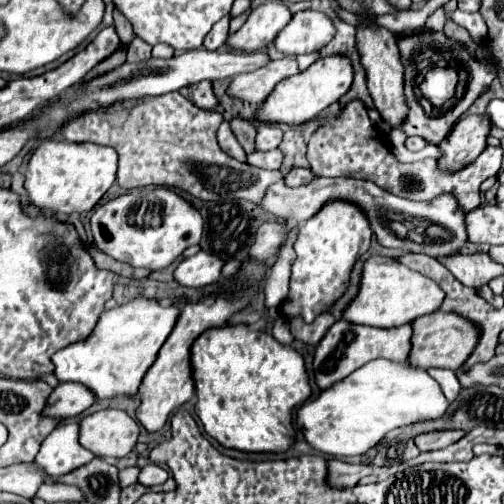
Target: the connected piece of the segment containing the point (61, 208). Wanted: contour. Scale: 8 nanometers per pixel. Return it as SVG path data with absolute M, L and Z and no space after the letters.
M46 139L38 145L38 149L34 149L26 167L24 187L28 191L28 201L40 211L50 209L66 215L90 211L114 183L116 165L118 157L112 147L92 143L74 145L72 141Z

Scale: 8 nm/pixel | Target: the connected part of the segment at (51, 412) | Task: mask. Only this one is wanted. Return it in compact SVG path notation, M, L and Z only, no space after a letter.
M60 383L48 397L48 405L44 407L44 417L66 421L86 411L94 403L94 399L96 397L88 389L84 389L84 385Z

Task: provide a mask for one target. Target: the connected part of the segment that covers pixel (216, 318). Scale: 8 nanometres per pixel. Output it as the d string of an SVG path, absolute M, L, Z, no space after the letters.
M236 293L236 299L226 299L226 297L206 297L198 305L188 303L178 317L178 323L174 325L172 333L168 335L166 343L162 345L158 359L154 365L148 369L148 373L142 379L140 385L140 405L136 409L138 421L148 429L148 431L160 431L166 421L170 419L172 411L180 409L184 403L188 403L194 397L194 381L192 381L192 371L190 371L190 345L194 339L208 327L220 327L226 325L230 315L236 313L238 309L246 307L250 303L250 297L246 293Z

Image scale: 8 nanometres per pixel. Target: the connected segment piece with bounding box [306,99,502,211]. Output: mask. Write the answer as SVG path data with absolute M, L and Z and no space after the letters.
M352 99L344 107L342 103L334 103L320 115L328 117L328 121L324 121L312 133L308 141L308 153L306 153L314 175L368 179L398 197L406 197L414 201L430 201L440 193L454 193L460 205L466 211L472 211L480 205L480 183L500 171L502 147L492 147L492 145L488 145L472 165L464 167L458 173L438 171L434 159L426 159L422 163L400 163L394 157L382 133L372 125L366 113L366 107L360 103L360 99Z

